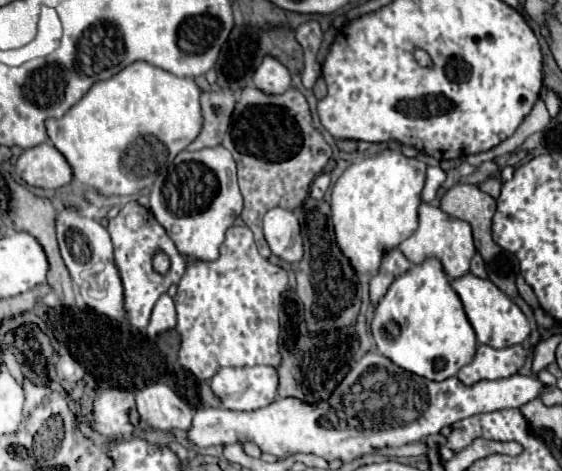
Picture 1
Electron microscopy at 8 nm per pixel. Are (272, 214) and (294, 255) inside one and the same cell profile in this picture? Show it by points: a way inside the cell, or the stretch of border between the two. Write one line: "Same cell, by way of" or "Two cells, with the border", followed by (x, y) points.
Same cell, by way of (294, 233)

